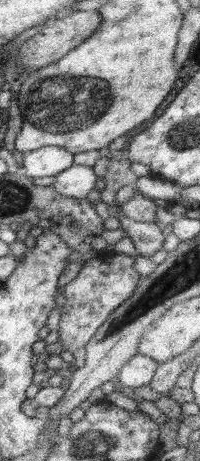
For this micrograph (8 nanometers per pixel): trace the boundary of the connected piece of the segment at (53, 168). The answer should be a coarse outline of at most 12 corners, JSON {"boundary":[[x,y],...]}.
{"boundary":[[59,146],[25,153],[29,179],[57,176],[74,164]]}

